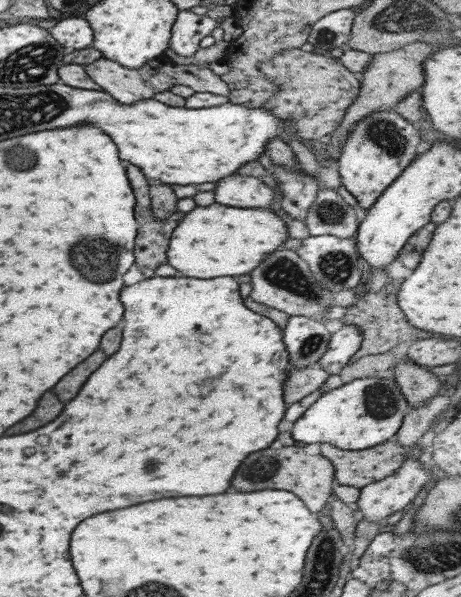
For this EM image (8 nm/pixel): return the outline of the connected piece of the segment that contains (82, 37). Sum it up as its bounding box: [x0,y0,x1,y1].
[49,16,93,50]

